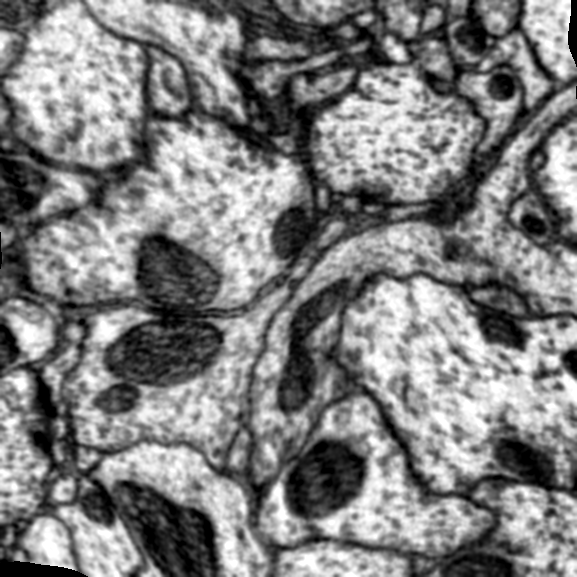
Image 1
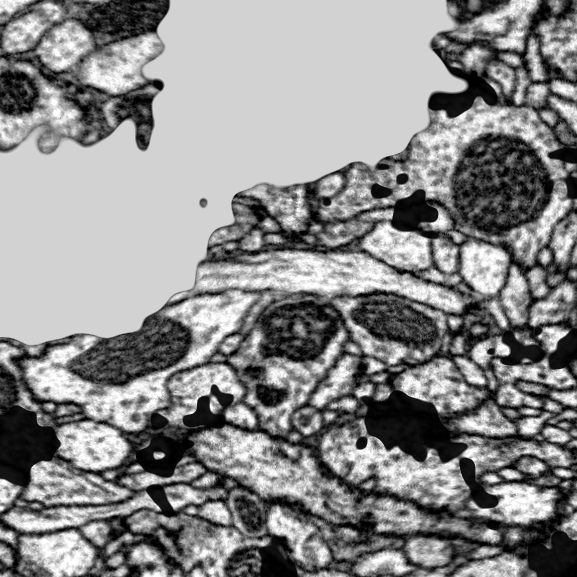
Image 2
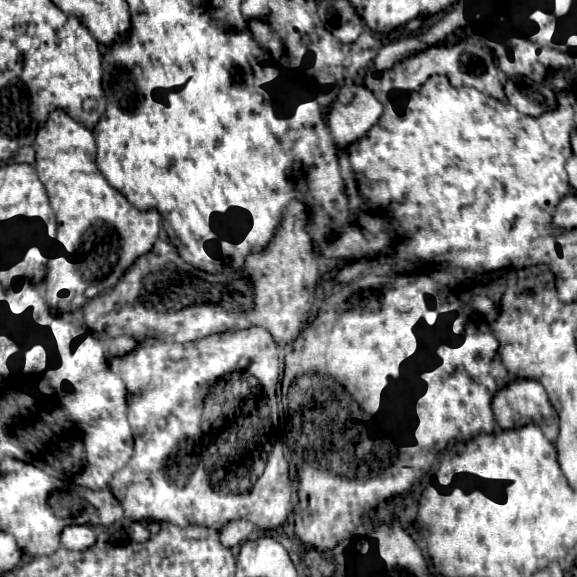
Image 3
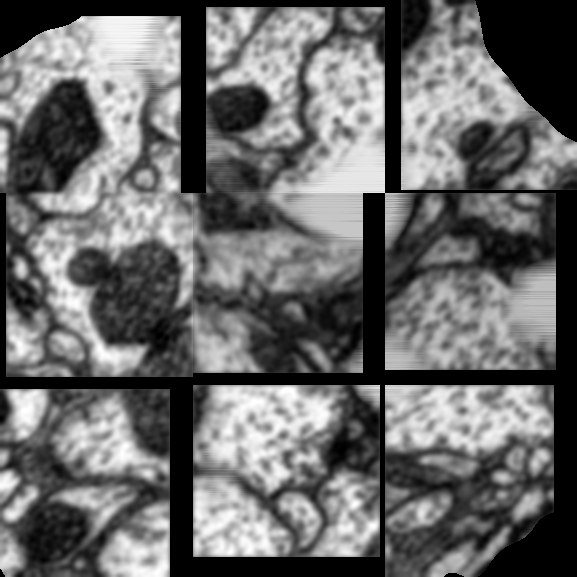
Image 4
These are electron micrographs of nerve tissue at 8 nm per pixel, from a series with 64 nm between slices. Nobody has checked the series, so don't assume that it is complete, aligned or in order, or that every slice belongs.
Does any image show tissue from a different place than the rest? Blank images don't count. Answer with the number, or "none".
2

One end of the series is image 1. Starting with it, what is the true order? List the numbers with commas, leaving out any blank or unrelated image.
1, 4, 3

